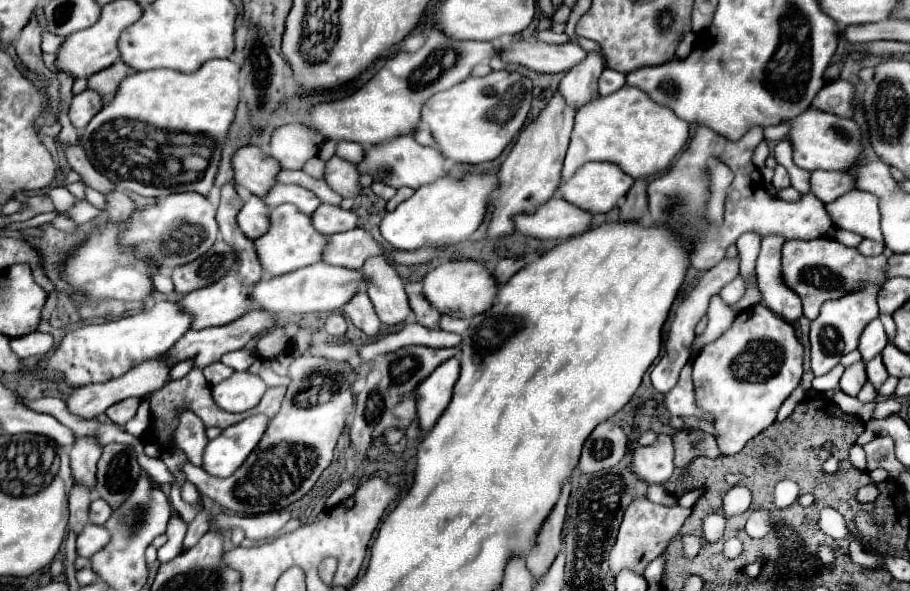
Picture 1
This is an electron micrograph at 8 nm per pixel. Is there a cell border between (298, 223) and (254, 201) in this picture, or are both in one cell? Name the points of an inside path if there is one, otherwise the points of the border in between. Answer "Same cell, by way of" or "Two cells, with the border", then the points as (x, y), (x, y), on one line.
Two cells, with the border (253, 241), (259, 238), (259, 236), (265, 234), (266, 229), (269, 229), (270, 209)

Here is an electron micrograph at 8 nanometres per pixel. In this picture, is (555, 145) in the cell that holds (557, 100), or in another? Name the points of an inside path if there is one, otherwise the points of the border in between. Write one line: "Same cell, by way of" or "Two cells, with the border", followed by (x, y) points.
Same cell, by way of (553, 143)

